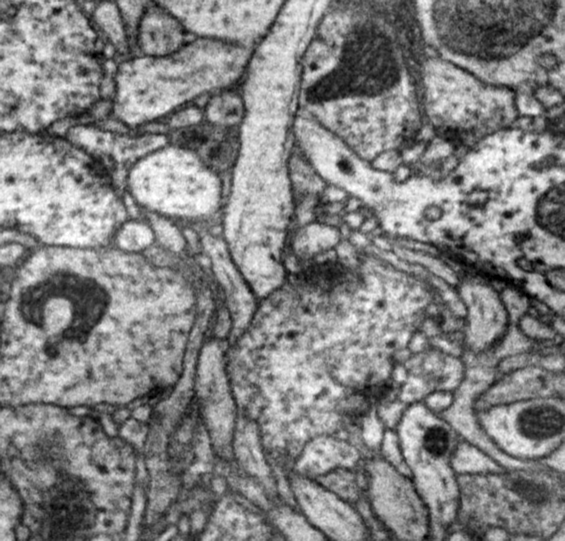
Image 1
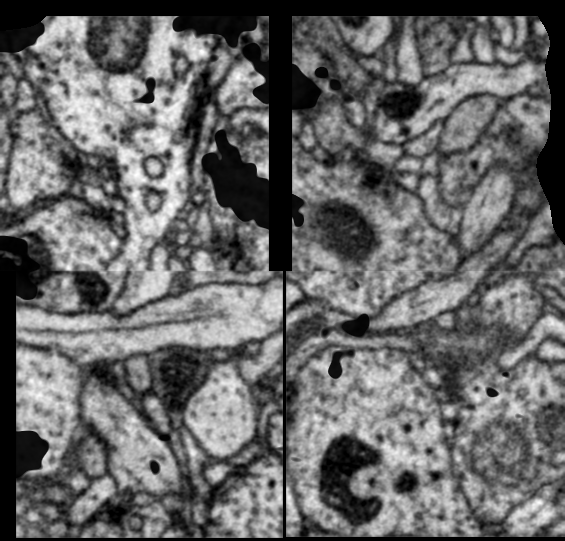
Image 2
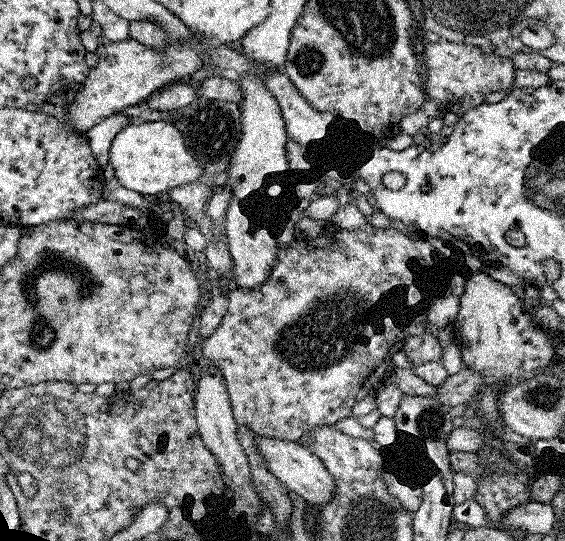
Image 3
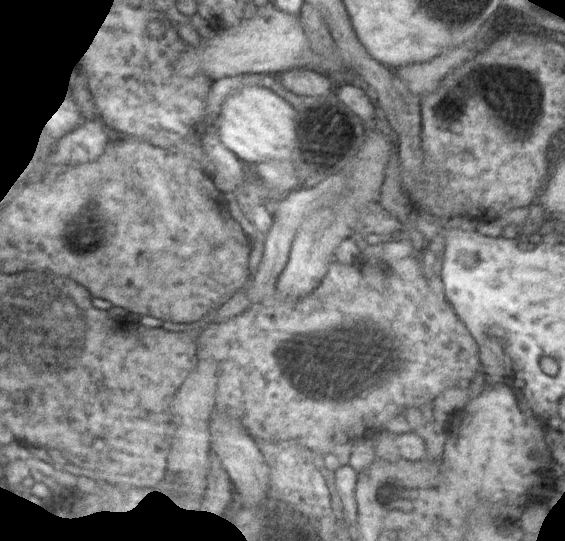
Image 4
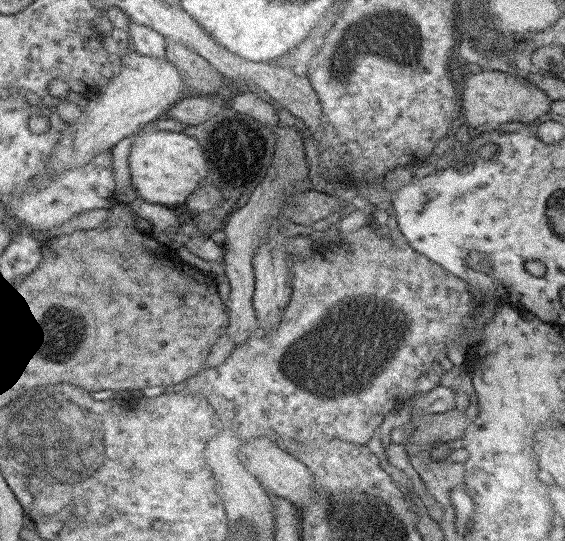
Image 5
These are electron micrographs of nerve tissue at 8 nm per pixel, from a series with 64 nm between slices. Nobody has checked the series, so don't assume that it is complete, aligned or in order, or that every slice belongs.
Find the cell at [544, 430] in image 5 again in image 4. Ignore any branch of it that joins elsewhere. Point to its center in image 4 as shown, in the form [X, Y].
[493, 535]

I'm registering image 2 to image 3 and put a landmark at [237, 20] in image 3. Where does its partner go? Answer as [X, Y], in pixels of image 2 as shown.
[66, 373]

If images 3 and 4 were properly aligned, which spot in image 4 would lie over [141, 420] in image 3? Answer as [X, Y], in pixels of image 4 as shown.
[133, 357]

